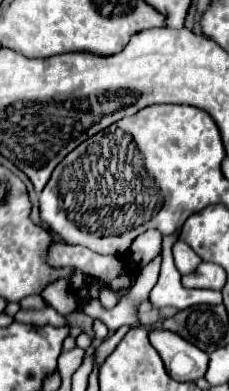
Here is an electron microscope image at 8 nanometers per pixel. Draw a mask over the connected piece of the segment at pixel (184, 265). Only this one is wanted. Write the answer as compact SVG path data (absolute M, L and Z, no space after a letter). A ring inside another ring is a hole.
M175 241L173 259L175 259L175 267L179 269L179 273L189 273L201 263L201 259L193 253L193 249L187 247L183 241Z

